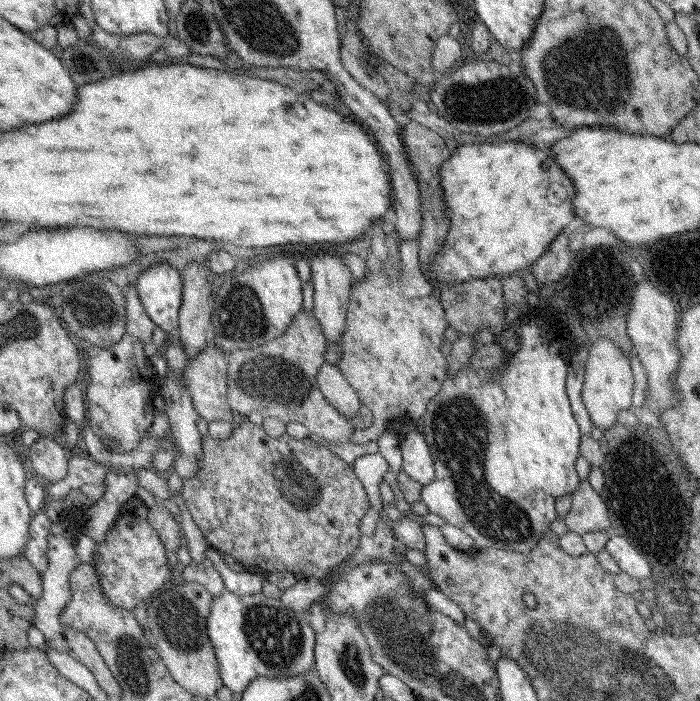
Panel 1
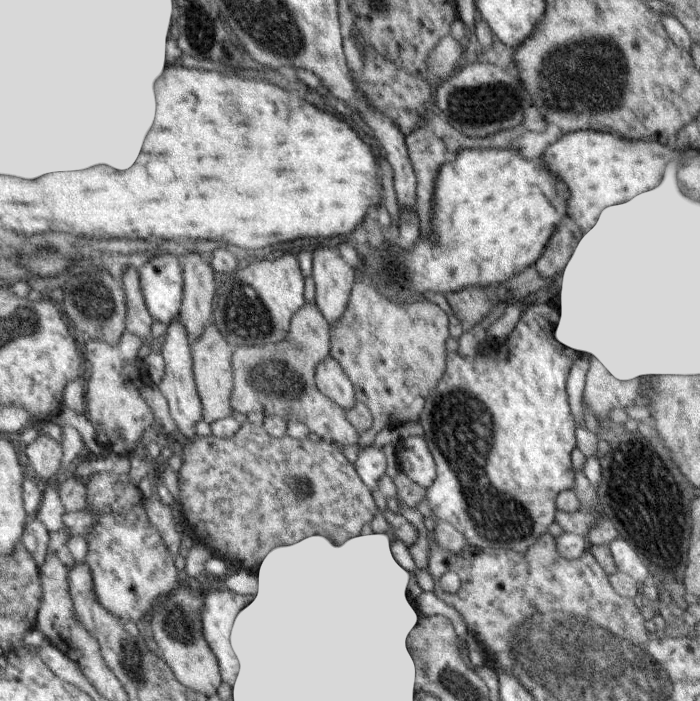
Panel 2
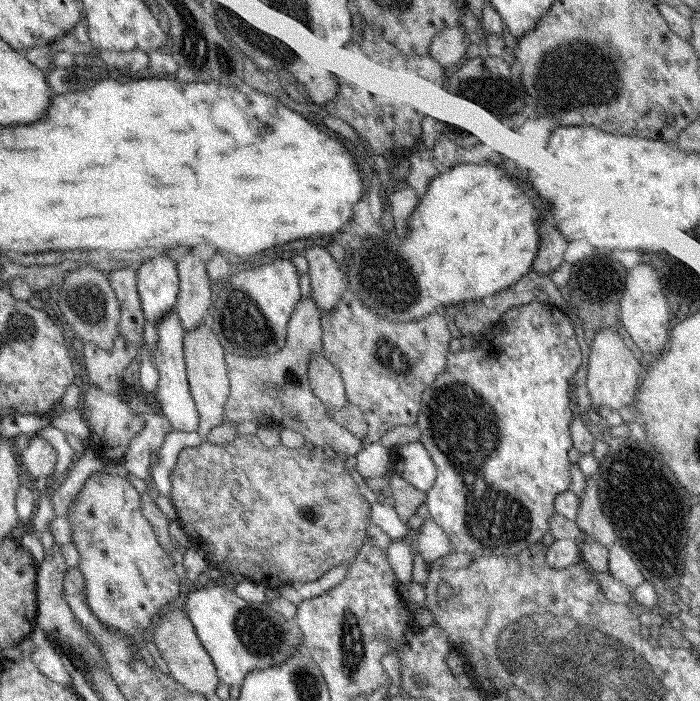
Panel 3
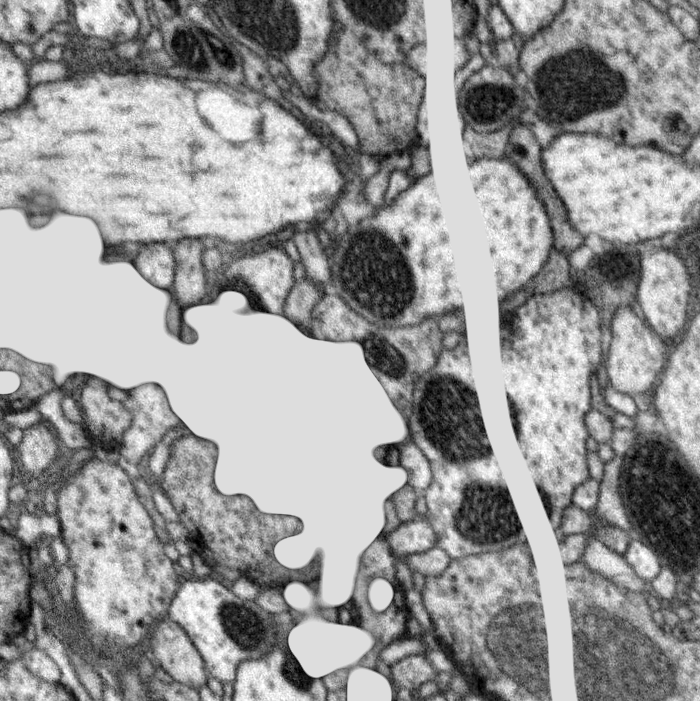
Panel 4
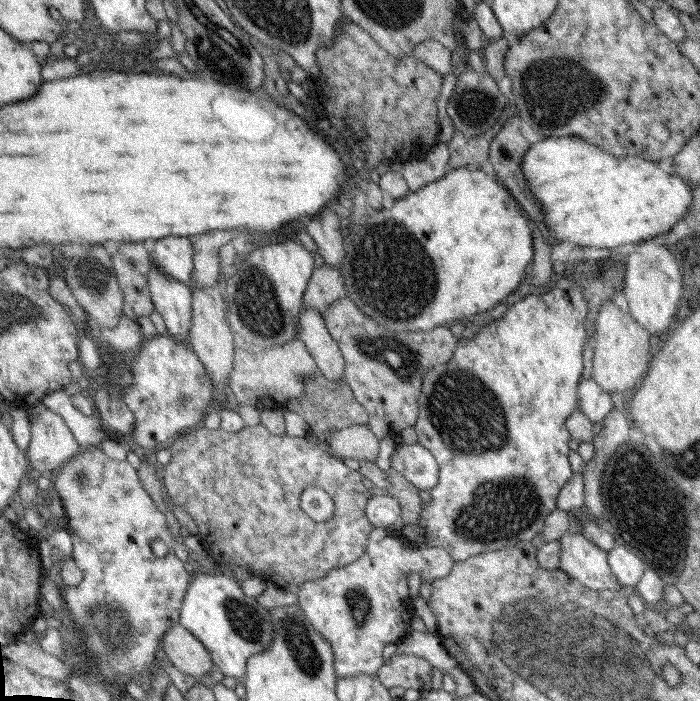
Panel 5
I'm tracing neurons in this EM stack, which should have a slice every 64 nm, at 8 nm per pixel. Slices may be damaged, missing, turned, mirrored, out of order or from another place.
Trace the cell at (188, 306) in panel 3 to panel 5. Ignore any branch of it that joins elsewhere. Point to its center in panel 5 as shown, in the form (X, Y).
(206, 257)

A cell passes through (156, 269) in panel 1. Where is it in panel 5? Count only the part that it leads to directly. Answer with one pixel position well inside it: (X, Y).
(176, 255)

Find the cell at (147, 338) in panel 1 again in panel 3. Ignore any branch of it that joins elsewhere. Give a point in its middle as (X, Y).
(134, 319)

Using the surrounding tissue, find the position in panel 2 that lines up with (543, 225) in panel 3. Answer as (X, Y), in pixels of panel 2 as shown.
(548, 217)

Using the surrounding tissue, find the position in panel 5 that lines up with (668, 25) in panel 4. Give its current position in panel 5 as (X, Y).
(655, 28)

